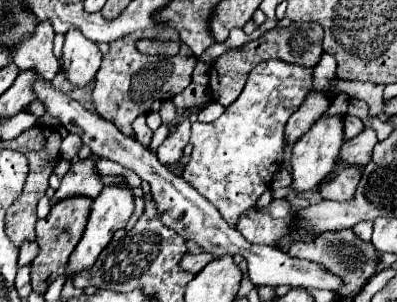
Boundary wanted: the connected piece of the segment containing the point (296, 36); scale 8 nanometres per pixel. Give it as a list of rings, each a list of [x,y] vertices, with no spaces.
[[[299,23],[299,25],[291,25],[291,27],[273,27],[269,31],[265,31],[261,37],[237,47],[237,49],[229,49],[227,53],[223,53],[209,71],[209,89],[215,101],[223,103],[227,107],[239,97],[239,93],[243,91],[243,85],[247,81],[249,71],[267,59],[281,59],[281,61],[289,61],[289,63],[299,63],[305,67],[315,67],[321,53],[323,53],[323,27],[321,25],[313,25],[313,23]]]

